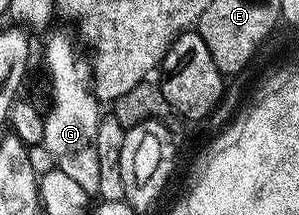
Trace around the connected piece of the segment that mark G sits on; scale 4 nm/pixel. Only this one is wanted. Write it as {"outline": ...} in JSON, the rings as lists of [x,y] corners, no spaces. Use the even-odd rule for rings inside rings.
{"outline":[[[51,37],[47,41],[47,73],[51,76],[51,110],[45,113],[42,147],[54,161],[54,168],[77,179],[88,195],[98,194],[101,167],[97,163],[95,136],[101,116],[101,105],[91,88],[91,70],[79,62],[75,49],[67,37]]]}

